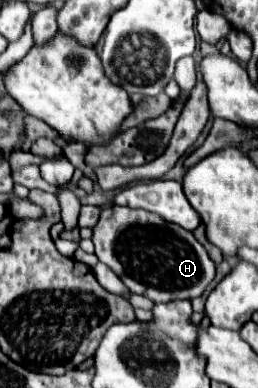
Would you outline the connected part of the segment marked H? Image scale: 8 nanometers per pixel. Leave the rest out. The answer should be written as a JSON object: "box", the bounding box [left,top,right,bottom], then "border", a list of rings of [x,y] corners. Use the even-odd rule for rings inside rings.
{"box":[92,205,216,303],"border":[[[106,205],[94,225],[92,241],[96,245],[96,257],[108,265],[132,293],[144,295],[154,303],[200,297],[216,273],[206,249],[190,231],[146,209]]]}

